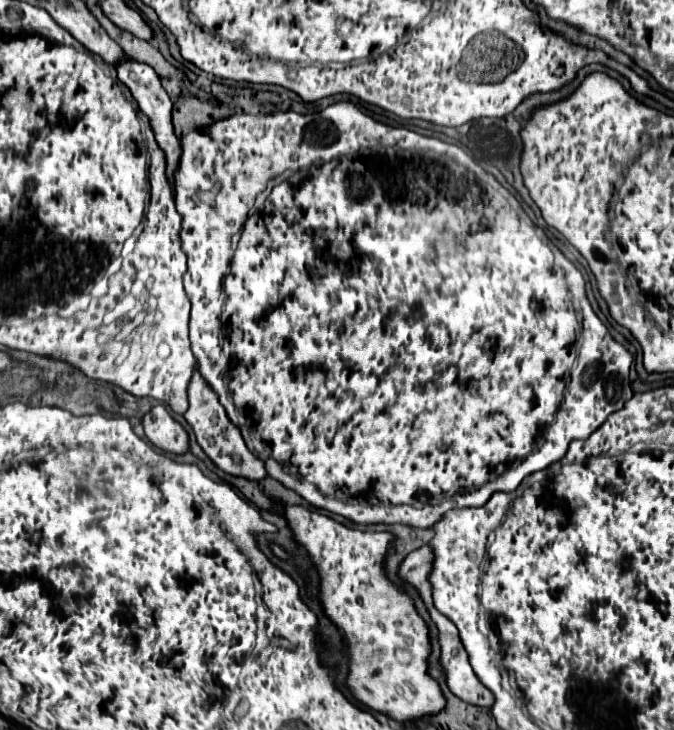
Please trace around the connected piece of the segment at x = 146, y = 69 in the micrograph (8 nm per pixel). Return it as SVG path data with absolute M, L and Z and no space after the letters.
M126 60L120 66L116 66L116 70L118 70L120 82L124 82L130 88L134 100L140 106L140 112L150 120L150 128L154 132L154 138L156 138L158 146L162 148L162 152L166 156L166 176L168 176L168 182L174 188L174 172L176 172L176 166L180 162L182 148L180 148L180 140L174 134L174 128L172 128L172 116L170 116L172 114L172 102L170 102L166 90L162 88L156 72L148 64L140 64L140 62L134 62L134 60Z

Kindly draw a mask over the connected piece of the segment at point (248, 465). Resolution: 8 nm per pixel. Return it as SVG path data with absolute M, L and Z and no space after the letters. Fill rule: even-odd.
M196 368L192 372L192 380L188 384L188 410L184 412L184 418L192 426L194 434L198 434L198 444L202 446L202 450L208 454L208 458L218 468L222 468L224 472L234 474L234 476L244 476L248 480L262 480L266 476L264 462L246 448L240 430L228 420L226 410L222 408L222 404L216 398L216 392L208 386L208 382L200 376L200 372Z

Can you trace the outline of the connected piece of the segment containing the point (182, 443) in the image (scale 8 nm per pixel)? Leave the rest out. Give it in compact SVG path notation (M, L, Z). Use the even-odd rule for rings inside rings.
M157 405L144 416L142 420L146 438L160 448L162 452L170 454L186 454L190 450L188 432L182 424L172 418L171 412L165 405Z

